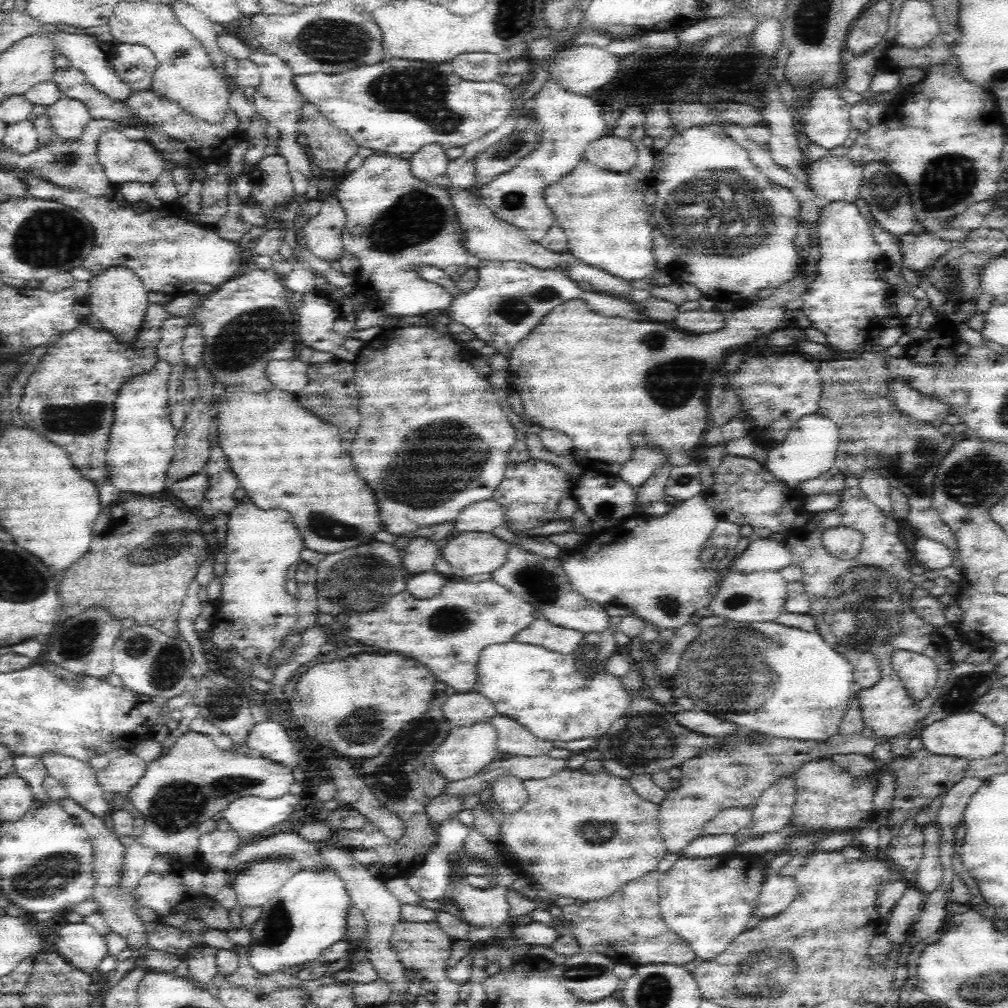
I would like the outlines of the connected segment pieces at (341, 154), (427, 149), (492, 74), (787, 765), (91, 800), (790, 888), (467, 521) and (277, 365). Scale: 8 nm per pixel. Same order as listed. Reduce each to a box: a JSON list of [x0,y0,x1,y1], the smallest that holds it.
[[297,103,359,170],[409,144,450,183],[451,53,502,82],[659,732,876,853],[38,751,112,817],[754,873,800,919],[453,499,507,535],[266,357,309,394]]

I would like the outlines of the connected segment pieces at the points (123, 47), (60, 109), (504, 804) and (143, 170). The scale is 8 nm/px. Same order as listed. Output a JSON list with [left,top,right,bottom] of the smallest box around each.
[[110,43,157,93],[46,96,91,140],[492,776,528,816],[97,130,169,186]]

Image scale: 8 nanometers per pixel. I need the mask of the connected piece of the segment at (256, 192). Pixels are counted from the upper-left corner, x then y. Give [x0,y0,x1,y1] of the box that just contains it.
[248,153,294,208]

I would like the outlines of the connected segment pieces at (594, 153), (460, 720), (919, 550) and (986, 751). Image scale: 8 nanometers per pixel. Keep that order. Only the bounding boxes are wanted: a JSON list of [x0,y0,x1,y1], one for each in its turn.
[[583,134,638,172],[444,690,497,726],[910,537,956,571],[918,710,1004,760]]

